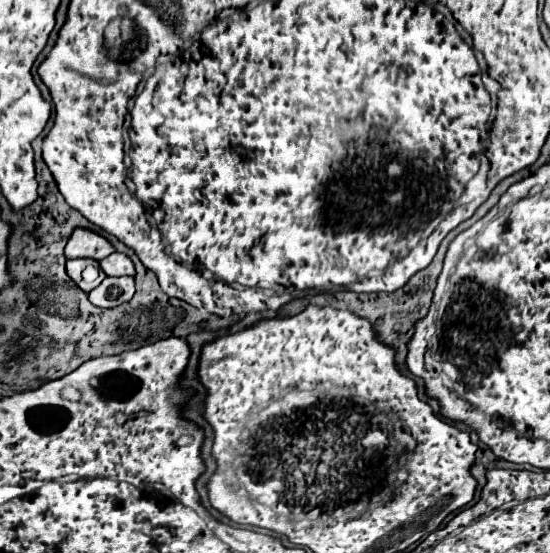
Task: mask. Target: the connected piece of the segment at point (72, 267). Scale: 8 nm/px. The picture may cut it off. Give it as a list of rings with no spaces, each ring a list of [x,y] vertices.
[[[75,258],[75,260],[67,260],[67,274],[71,276],[71,280],[73,280],[83,292],[91,292],[93,288],[97,288],[97,282],[101,282],[101,280],[105,278],[105,274],[101,272],[101,276],[99,276],[95,282],[87,284],[87,282],[81,278],[81,272],[83,272],[85,266],[89,266],[89,264],[99,266],[99,262],[97,262],[97,260],[91,260],[91,258]]]

